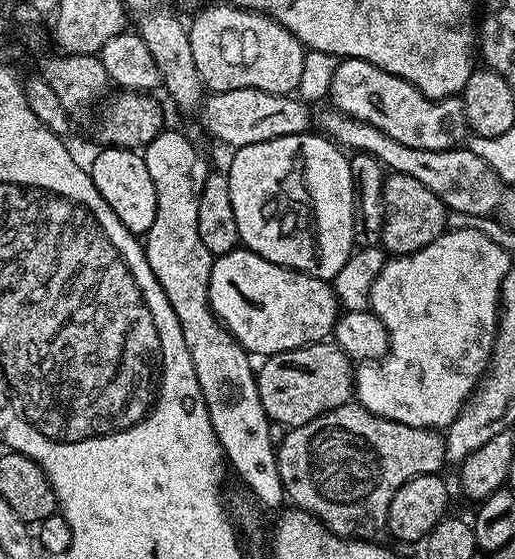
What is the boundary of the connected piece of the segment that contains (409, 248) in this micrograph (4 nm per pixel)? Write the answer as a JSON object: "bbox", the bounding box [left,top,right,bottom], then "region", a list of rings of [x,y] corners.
{"bbox":[381,173,449,255],"region":[[[388,173],[383,180],[383,236],[381,239],[382,249],[388,250],[388,255],[412,254],[437,240],[448,229],[449,211],[447,205],[438,198],[421,180],[413,180],[413,176],[404,174]]]}

